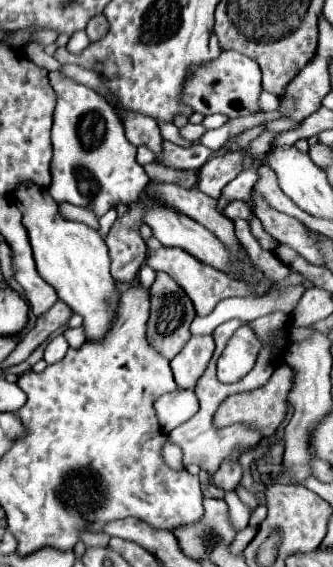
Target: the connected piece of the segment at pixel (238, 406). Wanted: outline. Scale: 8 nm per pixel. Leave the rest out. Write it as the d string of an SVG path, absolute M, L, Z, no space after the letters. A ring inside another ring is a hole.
M281 364L271 380L257 388L257 390L251 390L251 392L245 392L245 394L233 394L225 400L225 404L221 404L213 416L213 426L217 428L223 428L223 426L233 426L233 424L245 424L249 428L257 428L263 436L273 436L277 426L281 424L281 420L285 418L285 412L287 412L287 394L293 386L293 370L287 366L287 364Z

